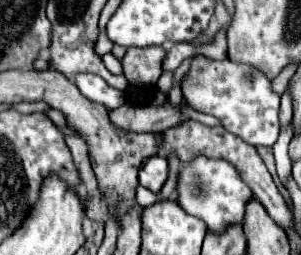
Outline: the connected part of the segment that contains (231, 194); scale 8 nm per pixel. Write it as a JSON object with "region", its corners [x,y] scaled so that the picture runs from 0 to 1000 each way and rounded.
{"region":[[[661,616],[615,647],[615,663],[595,678],[588,741],[595,741],[595,773],[588,773],[595,804],[621,835],[674,859],[694,906],[708,914],[728,914],[774,875],[807,875],[814,804],[841,773],[834,741],[807,718],[807,702],[781,671],[781,655],[767,655],[767,639],[708,631],[681,616]]]}

